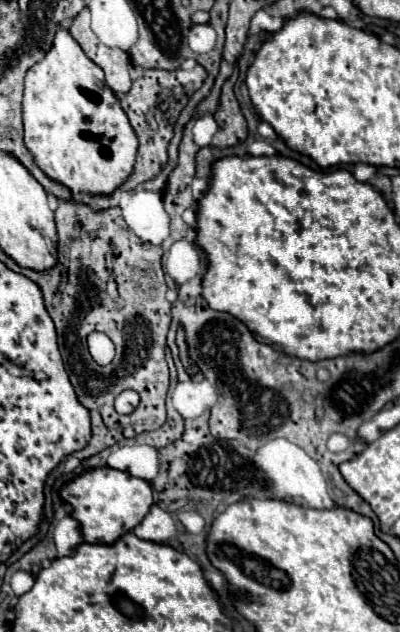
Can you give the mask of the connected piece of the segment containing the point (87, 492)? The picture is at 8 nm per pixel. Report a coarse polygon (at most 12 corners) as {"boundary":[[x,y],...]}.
{"boundary":[[111,467],[59,489],[85,543],[113,545],[153,505],[147,481]]}

